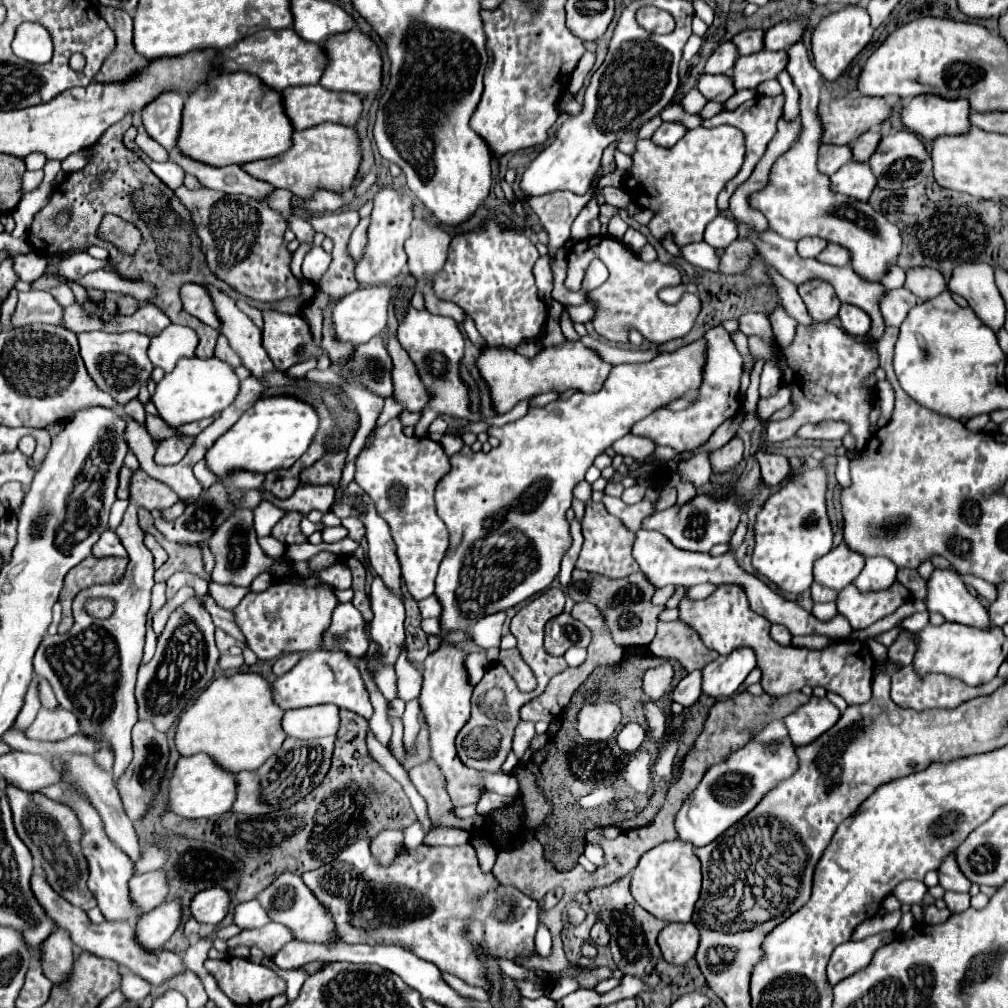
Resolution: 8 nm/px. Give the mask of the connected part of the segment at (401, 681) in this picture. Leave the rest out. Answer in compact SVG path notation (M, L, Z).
M405 648L398 657L394 668L396 668L396 686L398 686L398 698L412 700L420 696L422 686L422 672L412 666L405 658Z

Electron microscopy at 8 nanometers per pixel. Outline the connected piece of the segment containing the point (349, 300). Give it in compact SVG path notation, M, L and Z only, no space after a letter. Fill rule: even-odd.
M388 286L360 288L348 294L334 306L332 328L336 340L358 346L378 336L386 326L390 296L392 290Z

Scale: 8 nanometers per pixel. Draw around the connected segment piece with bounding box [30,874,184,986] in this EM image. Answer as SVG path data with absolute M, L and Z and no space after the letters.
M32 874L30 888L32 888L34 898L42 906L42 910L48 914L48 918L52 918L58 926L64 926L70 932L74 944L80 950L86 950L90 954L96 954L98 958L110 958L110 960L118 962L120 966L124 966L124 968L132 970L134 974L142 976L152 986L160 986L160 984L164 984L166 980L178 976L184 970L180 956L176 956L170 950L156 950L156 954L144 954L144 950L140 950L140 946L136 946L136 940L132 938L134 926L130 922L108 922L106 920L102 924L92 924L88 920L88 916L80 908L76 908L70 902L66 902L64 898L60 898L60 894L56 894L42 876Z

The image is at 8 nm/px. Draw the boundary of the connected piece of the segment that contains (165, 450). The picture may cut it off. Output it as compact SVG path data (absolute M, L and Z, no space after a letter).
M178 436L178 438L168 438L164 442L158 442L154 462L156 464L176 464L184 458L188 446L192 446L192 436Z

